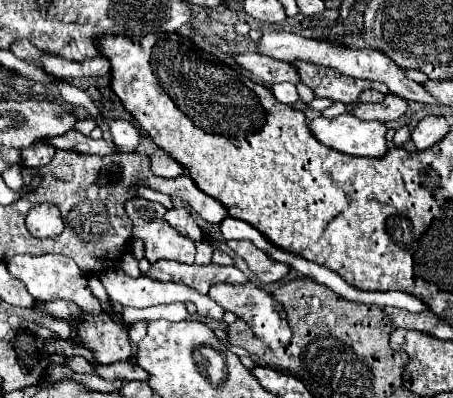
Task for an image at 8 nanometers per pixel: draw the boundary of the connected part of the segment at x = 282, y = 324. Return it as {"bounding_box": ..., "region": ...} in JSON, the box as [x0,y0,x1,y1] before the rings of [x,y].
{"bounding_box":[209,282,291,350],"region":[[[247,282],[247,284],[217,284],[217,286],[211,286],[209,296],[227,312],[233,312],[235,316],[243,318],[255,330],[255,336],[267,340],[267,344],[273,350],[283,346],[291,338],[291,330],[289,330],[283,306],[279,302],[275,302],[271,298],[271,294],[261,290],[259,286],[255,286],[251,282]]]}

